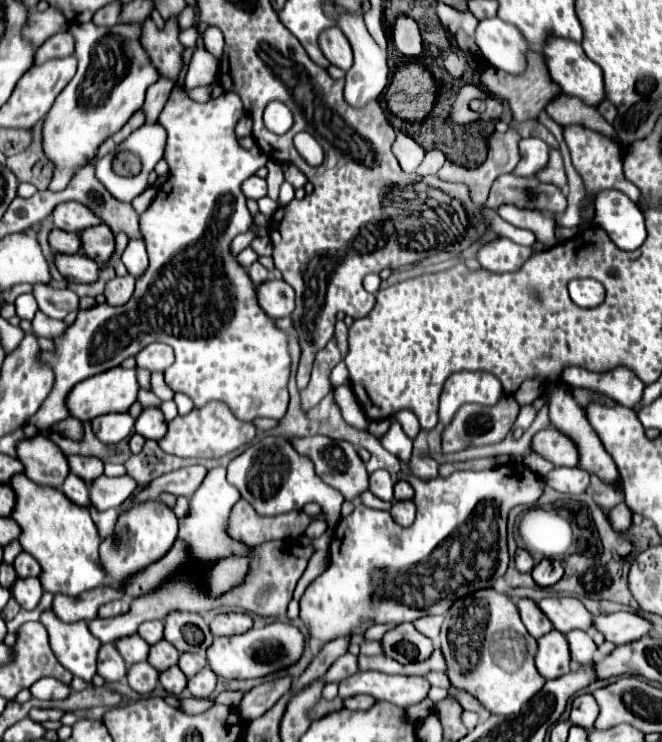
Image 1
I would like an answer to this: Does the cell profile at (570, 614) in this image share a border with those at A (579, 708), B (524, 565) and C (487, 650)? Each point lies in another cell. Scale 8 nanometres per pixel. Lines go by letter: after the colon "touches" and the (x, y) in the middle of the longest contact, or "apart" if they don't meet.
A: apart
B: apart
C: apart

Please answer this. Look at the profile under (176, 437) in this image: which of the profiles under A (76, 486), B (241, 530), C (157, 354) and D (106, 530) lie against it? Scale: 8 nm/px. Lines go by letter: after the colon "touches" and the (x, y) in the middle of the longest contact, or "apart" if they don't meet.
A: apart
B: apart
C: apart
D: apart

